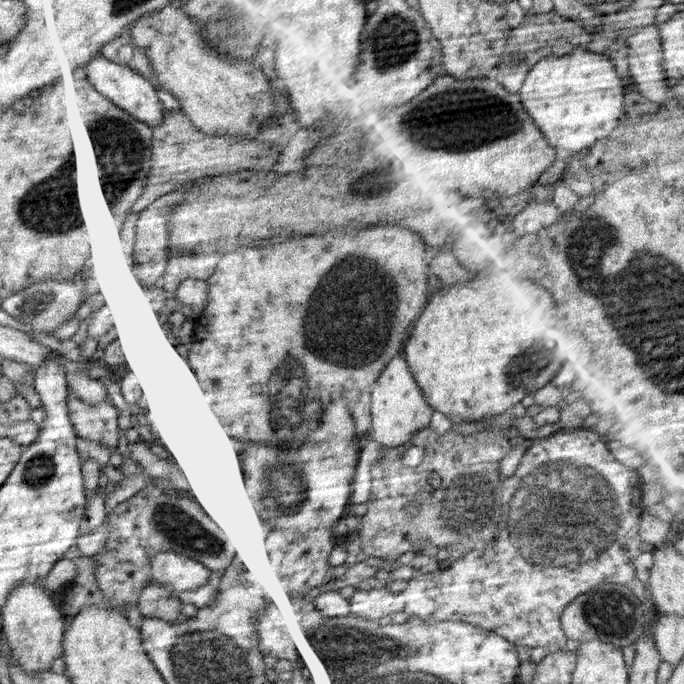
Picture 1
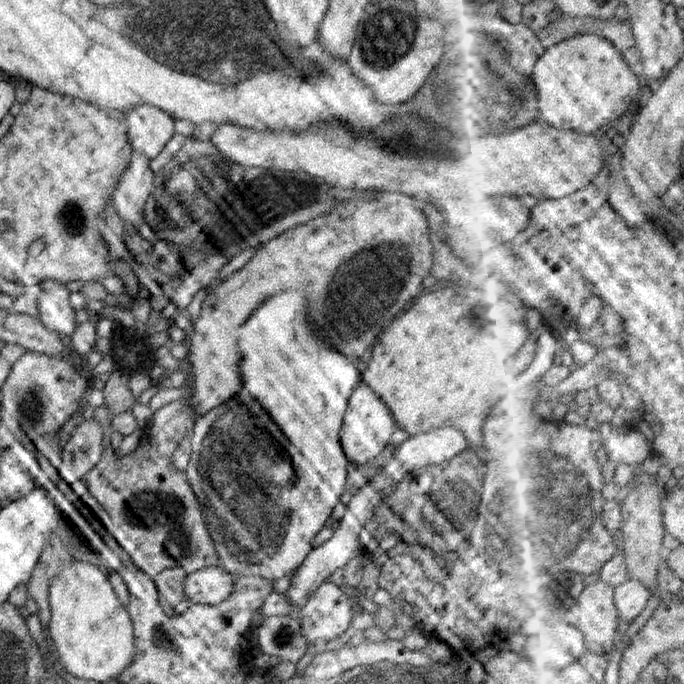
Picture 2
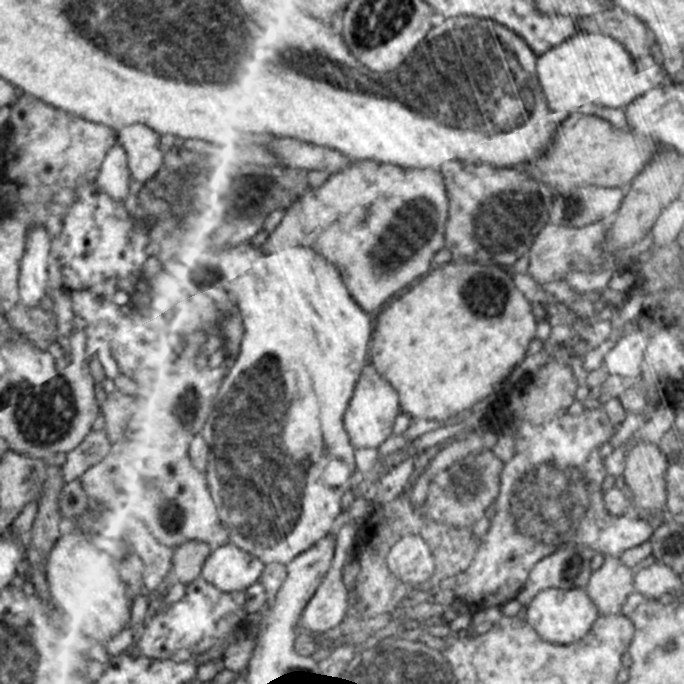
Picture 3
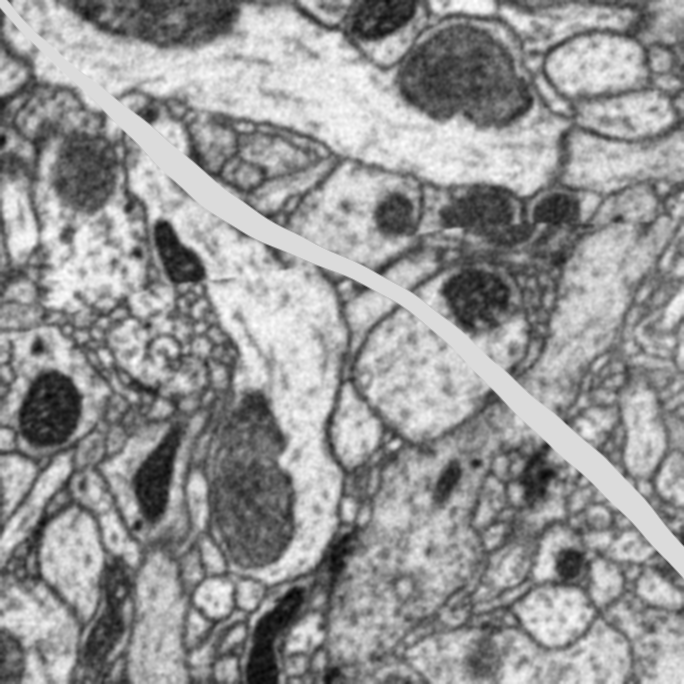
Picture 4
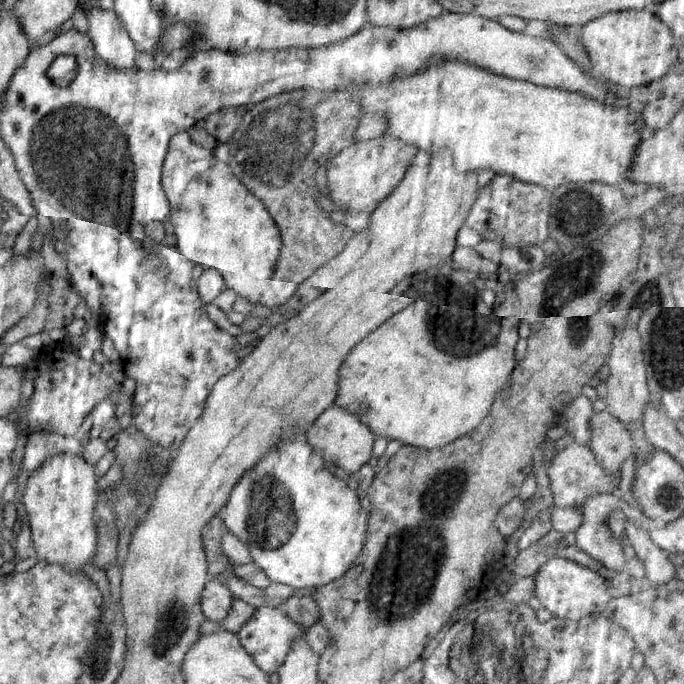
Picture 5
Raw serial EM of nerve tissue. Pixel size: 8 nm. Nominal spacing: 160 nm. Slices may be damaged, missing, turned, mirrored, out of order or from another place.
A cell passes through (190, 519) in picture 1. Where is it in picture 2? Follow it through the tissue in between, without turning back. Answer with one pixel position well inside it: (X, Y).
(156, 518)

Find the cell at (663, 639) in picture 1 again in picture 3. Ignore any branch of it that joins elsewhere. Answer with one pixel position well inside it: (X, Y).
(653, 581)

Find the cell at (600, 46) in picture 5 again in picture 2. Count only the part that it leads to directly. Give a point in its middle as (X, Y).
(583, 84)

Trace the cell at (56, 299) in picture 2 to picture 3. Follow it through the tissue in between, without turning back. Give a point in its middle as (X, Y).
(33, 283)

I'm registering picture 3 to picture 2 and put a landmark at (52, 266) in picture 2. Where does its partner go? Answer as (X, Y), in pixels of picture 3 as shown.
(36, 275)

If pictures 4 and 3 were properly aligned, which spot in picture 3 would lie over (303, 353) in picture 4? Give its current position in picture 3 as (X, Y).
(309, 334)

